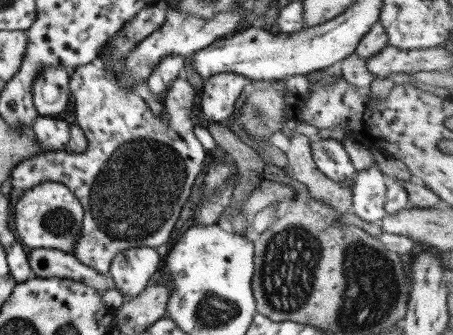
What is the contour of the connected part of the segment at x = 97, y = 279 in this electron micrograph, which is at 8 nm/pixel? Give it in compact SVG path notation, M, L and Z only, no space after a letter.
M48 248L31 249L27 254L27 262L36 277L68 278L91 287L96 291L115 289L111 274L95 272L75 260L71 254Z

